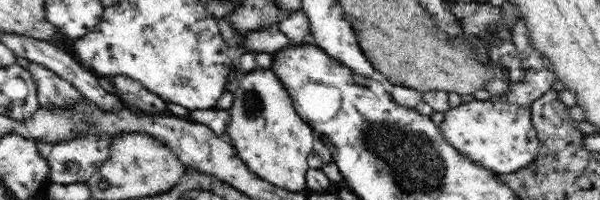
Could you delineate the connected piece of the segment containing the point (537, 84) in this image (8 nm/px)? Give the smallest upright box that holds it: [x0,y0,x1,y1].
[439,20,556,175]

